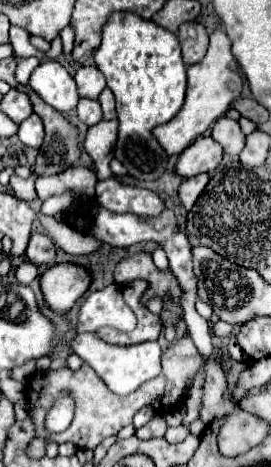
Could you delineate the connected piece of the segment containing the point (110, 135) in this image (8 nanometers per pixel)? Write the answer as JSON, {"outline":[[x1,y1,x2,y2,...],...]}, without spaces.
{"outline":[[102,120,90,126,86,132,82,146,94,160,98,180,106,180,114,176,108,162,112,160,112,146,116,142,116,134,118,134,118,120]]}

